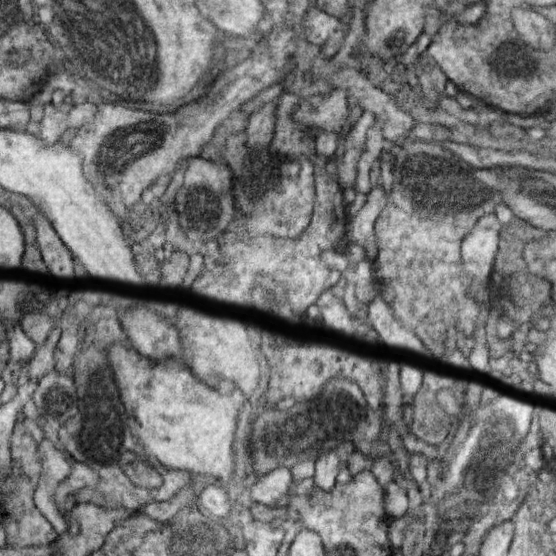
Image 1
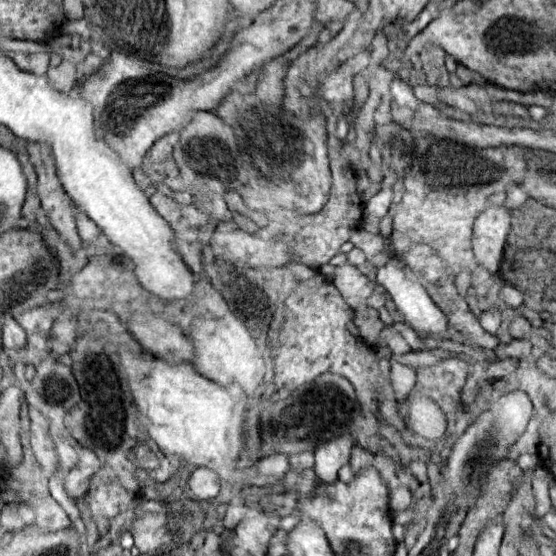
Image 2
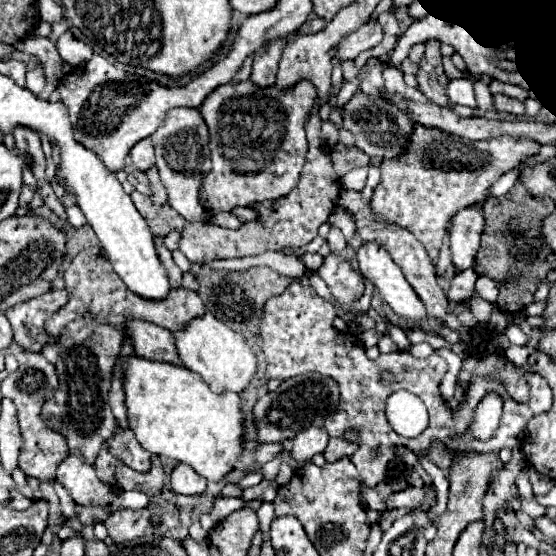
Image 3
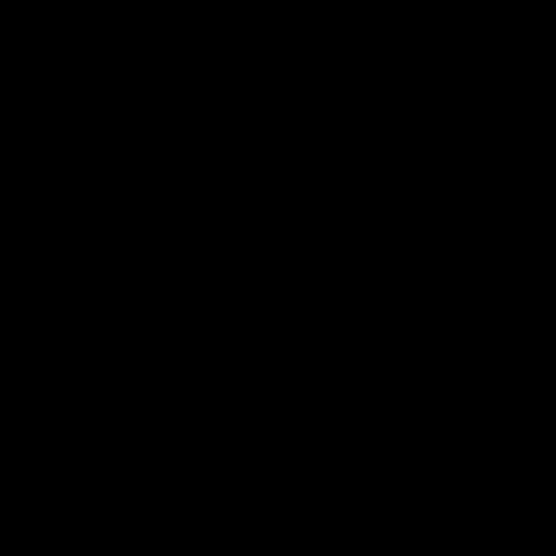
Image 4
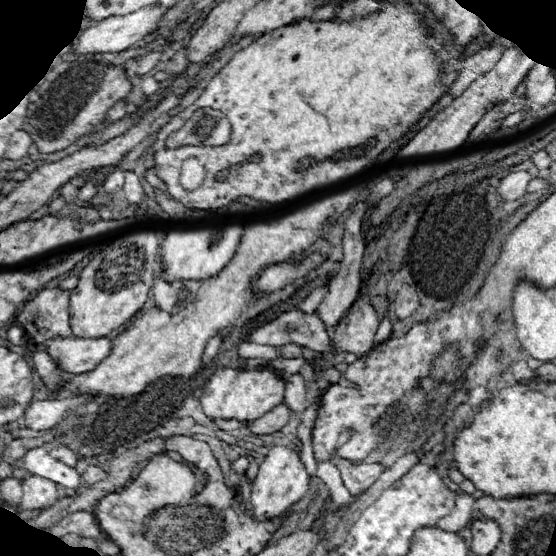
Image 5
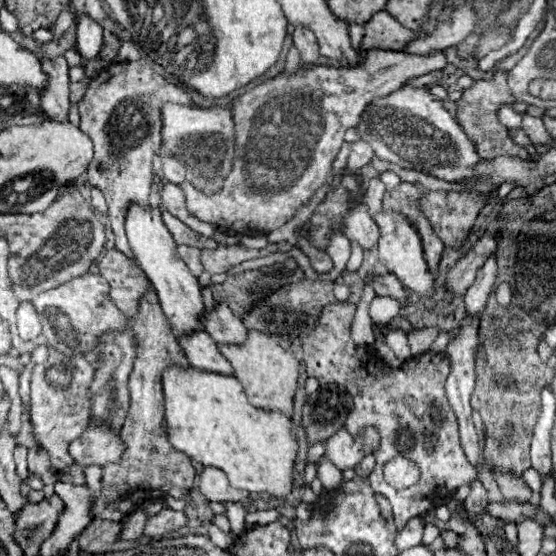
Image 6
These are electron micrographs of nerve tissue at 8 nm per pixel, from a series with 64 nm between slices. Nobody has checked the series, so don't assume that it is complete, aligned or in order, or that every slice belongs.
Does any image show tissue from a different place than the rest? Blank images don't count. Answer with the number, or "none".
5

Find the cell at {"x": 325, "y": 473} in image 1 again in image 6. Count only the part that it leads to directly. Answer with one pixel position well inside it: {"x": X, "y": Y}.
{"x": 344, "y": 452}

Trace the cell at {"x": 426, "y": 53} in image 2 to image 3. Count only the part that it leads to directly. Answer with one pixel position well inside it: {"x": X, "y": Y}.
{"x": 432, "y": 79}

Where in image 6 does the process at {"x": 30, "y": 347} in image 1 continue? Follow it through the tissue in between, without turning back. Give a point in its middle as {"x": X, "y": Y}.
{"x": 30, "y": 328}

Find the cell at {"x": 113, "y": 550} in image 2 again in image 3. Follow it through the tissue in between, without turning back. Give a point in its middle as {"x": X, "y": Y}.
{"x": 72, "y": 550}

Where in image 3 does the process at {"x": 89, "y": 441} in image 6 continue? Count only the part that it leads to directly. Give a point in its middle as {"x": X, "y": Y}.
{"x": 78, "y": 477}

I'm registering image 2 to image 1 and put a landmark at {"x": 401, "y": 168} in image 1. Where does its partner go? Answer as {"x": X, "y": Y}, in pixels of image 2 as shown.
{"x": 411, "y": 153}

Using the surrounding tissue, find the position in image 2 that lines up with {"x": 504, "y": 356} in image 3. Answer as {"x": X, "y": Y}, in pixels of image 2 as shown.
{"x": 526, "y": 362}

